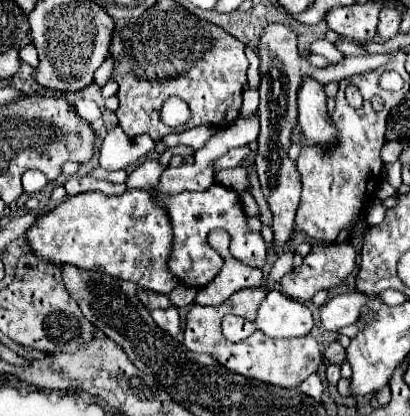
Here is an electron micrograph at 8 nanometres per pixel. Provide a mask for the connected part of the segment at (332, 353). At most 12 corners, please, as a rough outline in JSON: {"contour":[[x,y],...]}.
{"contour":[[340,342],[328,344],[324,358],[330,364],[342,366],[346,352]]}

